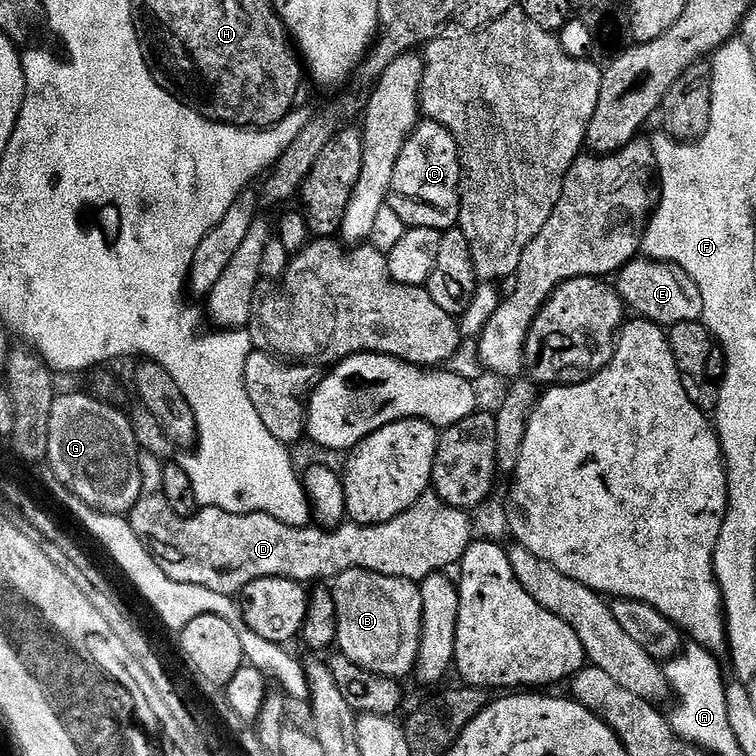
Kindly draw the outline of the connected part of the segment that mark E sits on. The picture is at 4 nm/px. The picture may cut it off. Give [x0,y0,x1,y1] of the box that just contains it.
[614,258,704,326]

